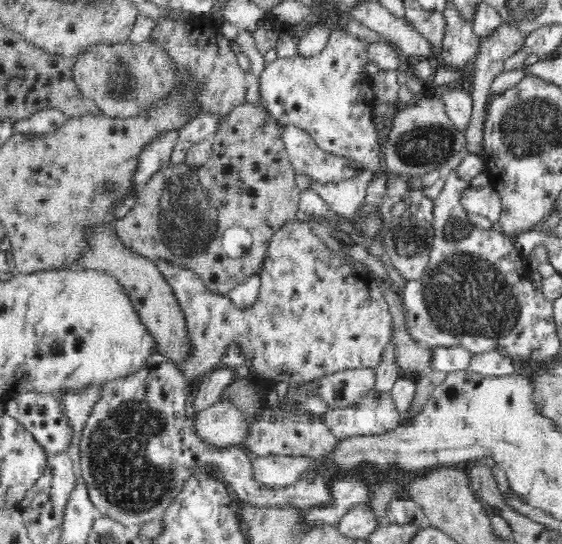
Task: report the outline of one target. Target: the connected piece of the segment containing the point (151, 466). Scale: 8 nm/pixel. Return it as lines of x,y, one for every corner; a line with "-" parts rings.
153,350
136,371
105,382
103,396
95,404
91,418
83,430
79,460
79,472
88,483
89,495
98,513
111,514
128,527
137,527
149,520
161,519
167,508
183,492
187,480
193,478
201,468
207,468
237,494
240,502
247,502
251,506
284,506
285,503
302,509
331,506
331,502
335,501
332,492
334,477
327,470
324,471
317,466
307,467
297,482
284,487
280,492
273,492
271,488
263,488
255,482
252,455
242,446
223,448
210,446
204,442
196,430
195,422
189,418
187,412
187,400
194,394
194,387
195,384
185,376
178,365
169,362
156,350

